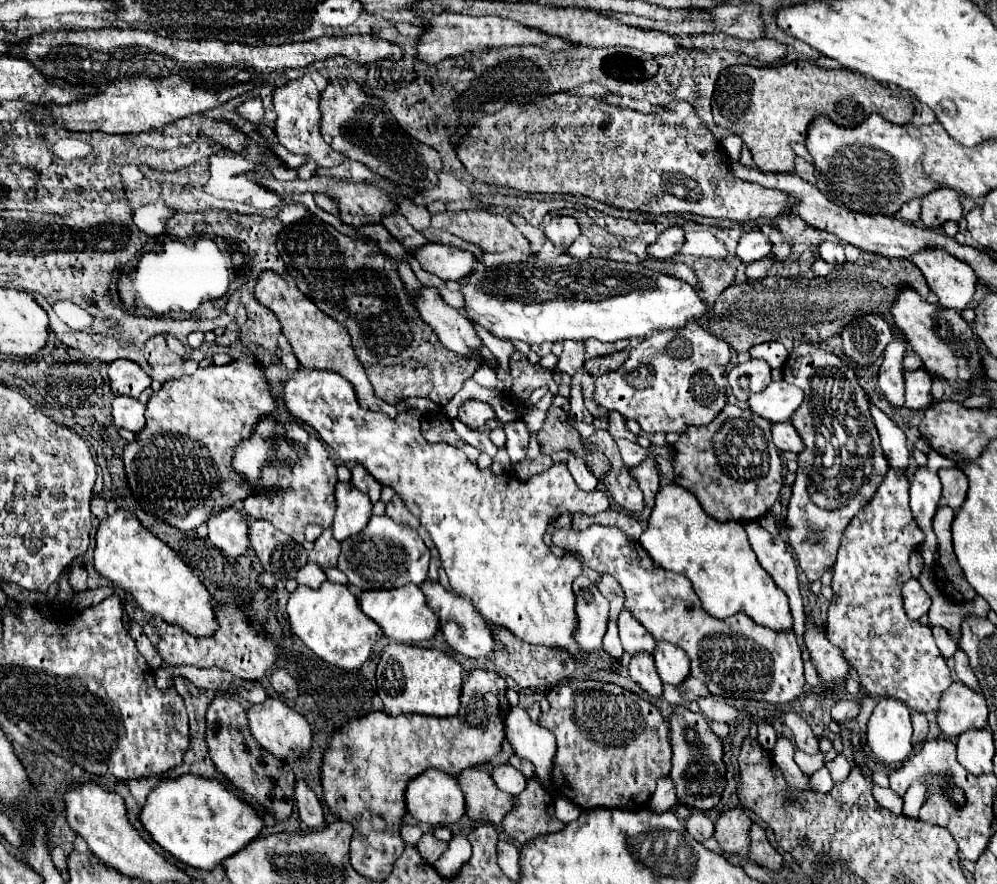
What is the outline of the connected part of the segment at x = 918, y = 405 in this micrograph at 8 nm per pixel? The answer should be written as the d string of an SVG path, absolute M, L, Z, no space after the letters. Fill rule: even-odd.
M924 368L906 372L906 406L914 410L928 408L934 402L930 392L930 374Z

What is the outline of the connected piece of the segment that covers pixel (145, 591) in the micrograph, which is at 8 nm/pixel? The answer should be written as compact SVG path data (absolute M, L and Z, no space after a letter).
M120 508L100 522L96 532L94 570L102 578L130 592L144 612L152 616L160 614L166 624L176 624L194 636L214 634L216 620L214 606L210 604L212 596L178 554L144 528L134 512Z

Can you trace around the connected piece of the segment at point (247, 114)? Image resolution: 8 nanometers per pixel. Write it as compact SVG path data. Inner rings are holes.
M248 98L244 104L238 106L238 114L242 114L244 118L248 118L252 122L258 122L264 116L264 108L262 108L260 98Z

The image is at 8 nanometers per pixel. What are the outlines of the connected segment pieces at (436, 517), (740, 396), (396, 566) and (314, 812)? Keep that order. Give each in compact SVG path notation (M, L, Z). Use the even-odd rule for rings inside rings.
M300 366L294 372L294 378L290 378L284 386L284 404L288 412L310 424L320 438L338 452L342 462L354 462L368 466L370 474L378 478L382 484L394 486L396 494L400 494L412 514L420 518L420 524L430 532L436 548L440 550L442 566L450 578L450 586L456 594L468 596L476 610L494 626L508 628L514 636L522 638L530 644L550 646L566 650L576 662L582 662L596 670L616 672L620 670L620 662L608 658L608 656L584 656L578 642L574 640L576 630L576 612L574 612L574 592L572 582L576 576L582 574L582 562L576 558L558 558L550 552L550 548L544 544L544 532L550 524L552 516L562 516L566 512L574 514L598 514L602 510L608 510L610 500L604 490L592 490L584 492L576 486L566 462L556 462L552 468L544 470L542 474L536 474L528 480L520 480L514 474L494 474L492 468L480 470L476 464L472 464L466 454L454 446L442 444L442 442L428 442L420 434L420 410L402 412L396 418L388 418L382 412L370 412L364 410L348 380L344 380L336 372L326 370L308 370Z
M748 360L728 372L728 384L738 402L748 402L752 394L762 392L770 382L770 366L764 360Z
M374 516L366 524L366 528L352 538L342 542L342 552L338 558L338 570L346 574L350 586L356 590L392 590L404 586L408 582L422 584L428 578L428 560L430 550L418 532L406 524L398 524L392 518Z
M296 780L296 804L298 804L300 818L308 828L322 826L322 822L324 822L322 806L320 806L316 794L306 786L304 780Z

